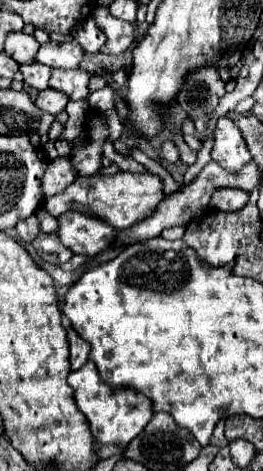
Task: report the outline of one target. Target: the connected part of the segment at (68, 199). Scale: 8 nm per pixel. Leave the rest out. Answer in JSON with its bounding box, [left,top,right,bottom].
[44,172,162,230]

